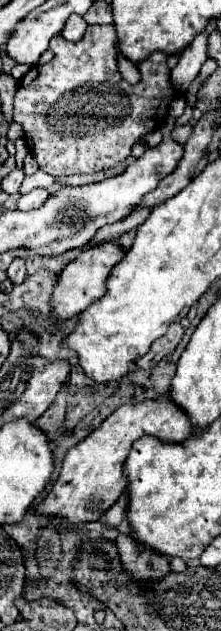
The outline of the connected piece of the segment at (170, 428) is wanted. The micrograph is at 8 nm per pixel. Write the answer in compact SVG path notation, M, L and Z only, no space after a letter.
M145 400L139 404L119 406L85 440L67 450L61 472L45 500L35 508L35 514L65 520L69 524L67 528L75 528L81 522L99 520L99 516L105 514L123 494L127 480L121 470L133 442L143 434L155 434L155 438L163 442L179 444L193 434L193 426L189 424L189 418L171 400Z

